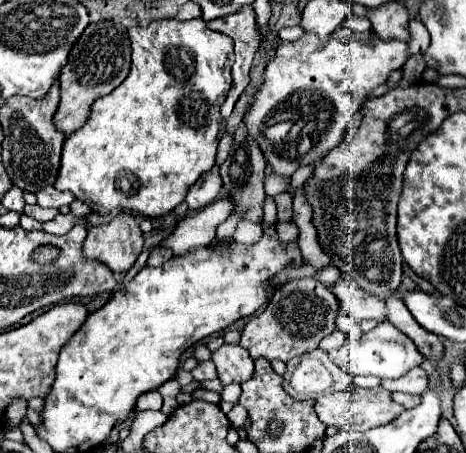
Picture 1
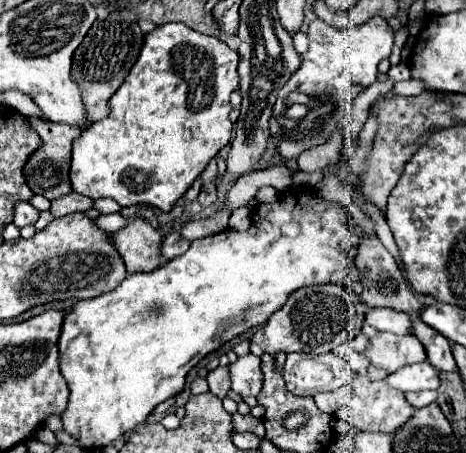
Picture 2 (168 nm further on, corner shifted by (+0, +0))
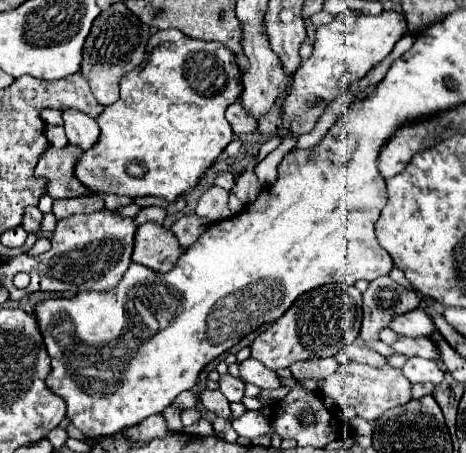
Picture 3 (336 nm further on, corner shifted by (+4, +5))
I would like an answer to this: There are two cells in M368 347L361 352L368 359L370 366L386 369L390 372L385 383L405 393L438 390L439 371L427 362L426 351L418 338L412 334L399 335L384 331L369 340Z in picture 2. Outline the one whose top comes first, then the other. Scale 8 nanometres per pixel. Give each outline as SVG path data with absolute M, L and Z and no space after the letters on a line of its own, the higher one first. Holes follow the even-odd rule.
M384 331L369 340L361 352L370 366L386 369L390 374L413 363L427 360L426 351L412 334L399 335Z
M423 360L405 366L385 378L385 383L405 393L438 390L439 371L430 362Z

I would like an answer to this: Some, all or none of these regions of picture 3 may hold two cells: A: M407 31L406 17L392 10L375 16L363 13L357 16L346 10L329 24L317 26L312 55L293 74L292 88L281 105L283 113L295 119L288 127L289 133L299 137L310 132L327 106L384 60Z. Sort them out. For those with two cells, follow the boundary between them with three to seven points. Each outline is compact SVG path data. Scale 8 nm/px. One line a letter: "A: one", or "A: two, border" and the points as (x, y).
A: one

